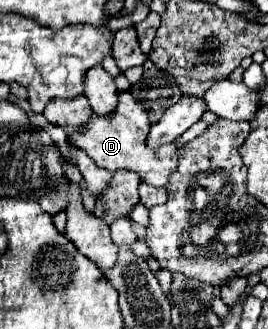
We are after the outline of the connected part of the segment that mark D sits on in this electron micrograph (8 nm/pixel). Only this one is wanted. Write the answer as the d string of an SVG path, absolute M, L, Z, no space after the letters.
M118 93L120 103L110 117L92 117L92 121L86 125L82 133L72 137L74 145L84 149L98 167L104 167L108 171L136 171L144 183L154 185L154 187L166 187L170 173L176 171L178 165L178 153L182 145L162 145L160 149L148 149L146 147L146 137L150 133L150 117L148 111L130 95L130 93Z

